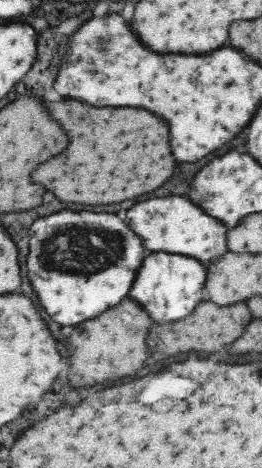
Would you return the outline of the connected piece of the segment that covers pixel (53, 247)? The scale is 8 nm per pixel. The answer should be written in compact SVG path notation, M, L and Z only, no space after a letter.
M58 212L58 214L50 214L44 216L40 220L36 220L30 228L34 234L30 238L30 254L28 254L28 262L26 268L44 268L48 272L56 270L56 272L68 272L68 274L78 274L78 276L92 276L98 272L108 270L110 266L128 260L128 268L136 270L142 262L142 258L146 256L146 250L142 248L140 240L130 232L130 228L114 214L92 214L92 212Z

